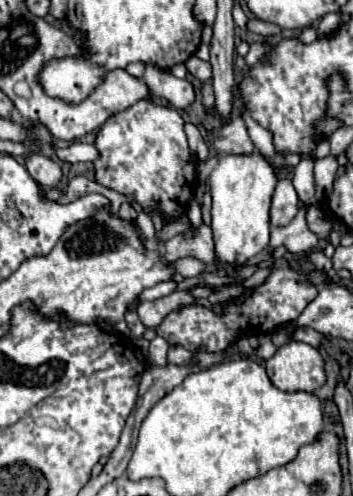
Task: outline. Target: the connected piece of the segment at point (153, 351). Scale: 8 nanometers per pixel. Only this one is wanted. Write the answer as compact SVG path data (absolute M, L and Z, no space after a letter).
M156 336L156 338L150 342L150 348L148 348L150 364L154 364L154 366L166 366L166 364L168 364L166 352L168 352L168 342L166 342L164 338Z

